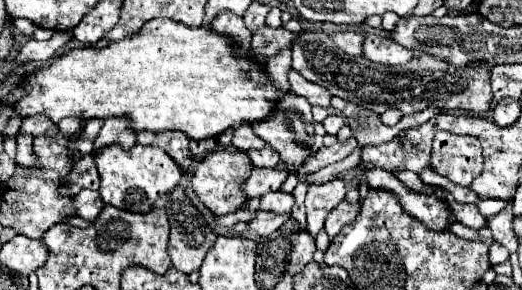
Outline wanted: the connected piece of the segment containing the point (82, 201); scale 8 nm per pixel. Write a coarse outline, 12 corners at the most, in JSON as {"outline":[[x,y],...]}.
{"outline":[[83,189],[73,197],[79,217],[95,221],[103,209],[97,191]]}

